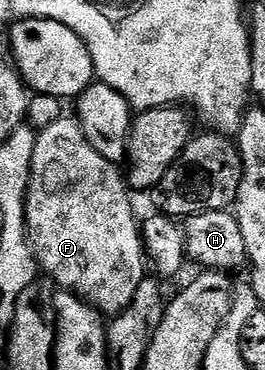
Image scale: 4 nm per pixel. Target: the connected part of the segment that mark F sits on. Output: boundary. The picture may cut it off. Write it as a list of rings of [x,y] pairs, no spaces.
[[[73,117],[56,119],[37,136],[35,153],[31,157],[29,187],[25,190],[25,230],[29,249],[40,270],[58,283],[62,292],[72,292],[96,308],[102,316],[114,317],[131,305],[132,297],[146,278],[147,256],[143,250],[143,235],[137,232],[133,207],[124,195],[127,183],[111,161],[99,157]]]

